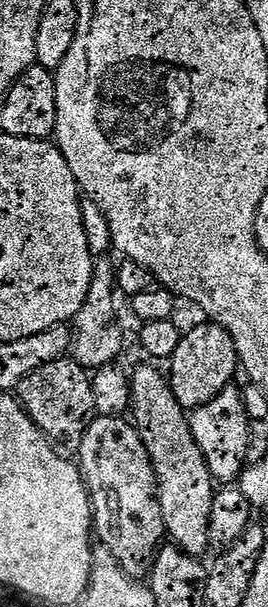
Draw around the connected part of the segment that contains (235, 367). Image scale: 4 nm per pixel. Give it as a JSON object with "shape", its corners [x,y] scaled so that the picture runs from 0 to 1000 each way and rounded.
{"shape":[[[761,532],[679,552],[638,591],[646,614],[631,613],[623,619],[668,669],[694,675],[772,669],[772,662],[787,662],[836,639],[873,631],[869,618],[892,613],[884,565],[862,550],[802,532]]]}

